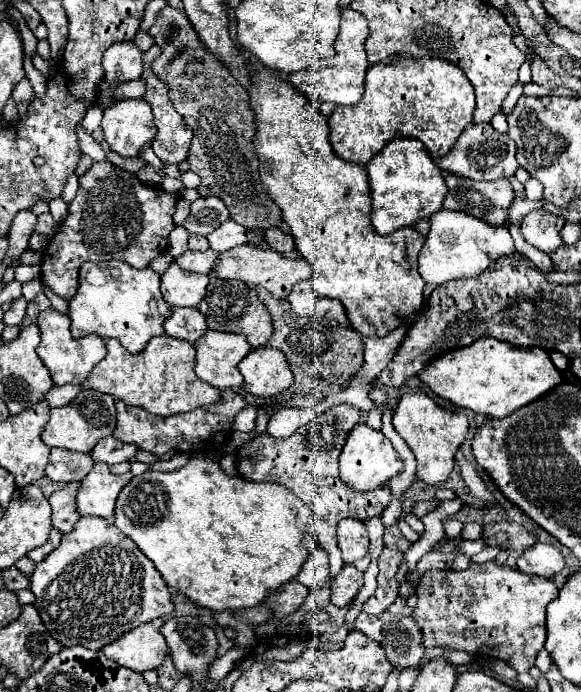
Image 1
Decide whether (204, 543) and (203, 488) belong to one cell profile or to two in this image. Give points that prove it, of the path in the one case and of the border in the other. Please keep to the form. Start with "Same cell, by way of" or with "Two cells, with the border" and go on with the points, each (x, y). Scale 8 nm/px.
Same cell, by way of (204, 535)

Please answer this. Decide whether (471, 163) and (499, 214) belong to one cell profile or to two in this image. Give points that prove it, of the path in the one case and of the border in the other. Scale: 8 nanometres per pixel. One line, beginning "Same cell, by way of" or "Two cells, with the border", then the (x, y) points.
Two cells, with the border (445, 173), (456, 174), (456, 176), (461, 176), (462, 178), (469, 178), (470, 180), (480, 182), (493, 182), (499, 180), (500, 178), (509, 179)

